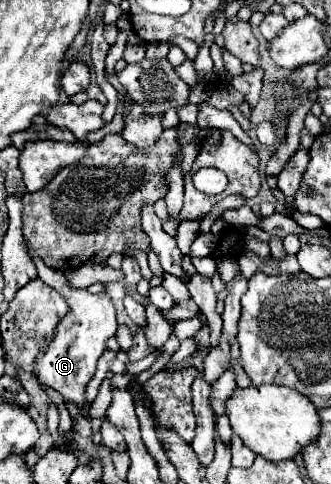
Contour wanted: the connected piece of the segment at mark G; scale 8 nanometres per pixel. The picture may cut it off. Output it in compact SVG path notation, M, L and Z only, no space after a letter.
M37 253L31 255L31 259L37 268L38 277L53 289L57 289L69 303L69 313L63 317L63 321L57 325L53 341L47 345L47 351L43 357L35 363L37 381L41 389L53 389L63 397L63 403L75 403L85 419L89 419L91 403L87 403L87 383L95 375L97 359L107 349L107 339L115 335L117 331L117 319L115 319L115 307L111 299L103 295L93 295L89 291L71 289L69 281L63 273L47 267Z

